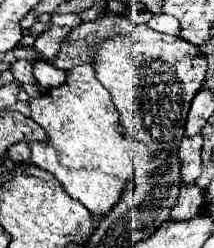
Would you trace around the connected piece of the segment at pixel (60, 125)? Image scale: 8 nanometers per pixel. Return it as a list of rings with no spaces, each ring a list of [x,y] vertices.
[[[79,64],[67,72],[67,82],[59,88],[45,90],[41,98],[29,100],[31,118],[47,132],[47,144],[31,144],[31,162],[41,170],[53,174],[63,190],[73,198],[79,200],[87,210],[95,216],[105,216],[117,204],[123,188],[133,178],[133,162],[131,162],[131,144],[123,136],[119,124],[119,112],[111,100],[111,94],[99,84],[95,78],[95,70],[91,64]]]

